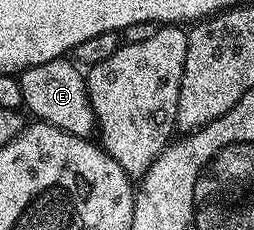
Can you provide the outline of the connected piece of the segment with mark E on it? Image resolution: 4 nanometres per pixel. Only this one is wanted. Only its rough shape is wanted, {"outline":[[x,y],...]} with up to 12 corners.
{"outline":[[70,58],[20,71],[23,107],[84,137],[96,130],[84,72]]}

